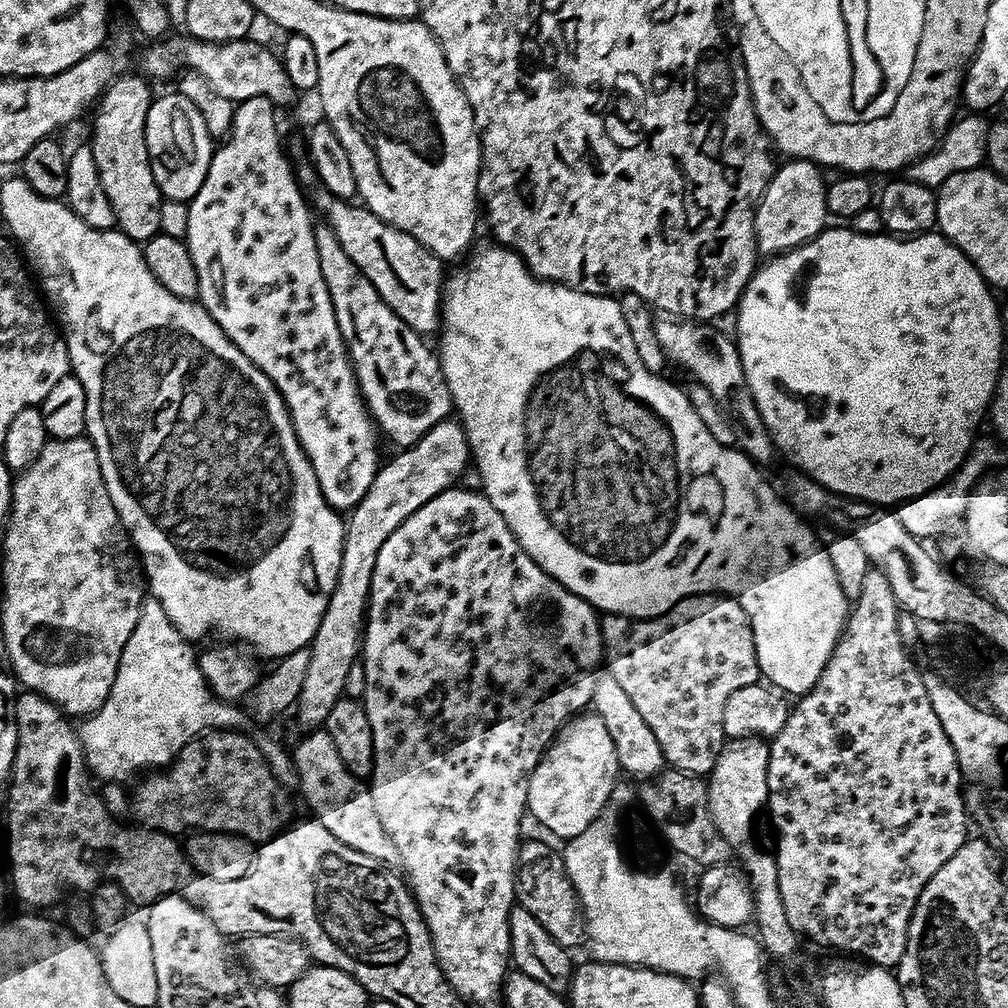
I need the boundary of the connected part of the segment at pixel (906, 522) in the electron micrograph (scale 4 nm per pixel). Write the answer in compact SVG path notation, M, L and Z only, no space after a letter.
M981 435L973 440L972 449L968 452L968 457L964 459L955 472L943 480L937 488L931 488L926 494L915 496L909 500L901 500L895 505L894 511L898 522L902 522L902 527L909 534L914 534L914 538L921 542L928 542L931 536L936 536L947 524L952 524L963 517L966 506L968 505L968 494L988 475L989 472L1001 467L1005 463L1004 448L995 435Z

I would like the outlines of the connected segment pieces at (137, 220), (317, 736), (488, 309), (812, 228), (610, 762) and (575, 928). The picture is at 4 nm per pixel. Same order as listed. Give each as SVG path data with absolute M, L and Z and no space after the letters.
M117 75L105 88L104 95L94 108L96 117L92 120L90 147L94 162L98 162L102 190L106 190L106 198L110 198L110 206L114 206L116 228L125 232L130 239L143 242L161 235L162 197L152 173L152 159L146 150L146 114L154 93L148 89L149 81L143 75L135 75Z
M326 730L309 732L312 733L302 737L297 742L296 749L291 749L290 755L300 775L299 791L304 792L309 806L312 807L311 815L320 820L336 838L346 842L346 846L354 846L354 850L362 850L362 854L370 854L370 858L385 862L395 861L396 847L394 842L390 842L390 834L386 834L386 829L378 818L371 787L361 777L346 770Z
M491 243L485 248L477 247L467 257L468 268L460 268L449 276L447 273L443 281L438 355L440 369L452 395L455 415L468 435L468 450L474 468L480 471L479 487L494 510L506 518L506 526L510 526L522 550L530 554L533 562L546 570L550 578L566 586L566 590L587 600L597 613L645 620L651 616L661 616L687 596L731 596L750 618L761 677L773 689L789 697L805 696L816 685L822 670L830 662L836 643L844 635L844 625L848 623L850 611L850 601L842 594L838 574L834 574L830 554L826 554L821 537L815 536L808 525L811 523L791 507L777 489L776 493L768 485L767 478L760 473L763 471L755 460L740 451L739 447L727 448L720 444L719 438L708 429L707 422L696 413L695 406L688 401L687 394L678 385L655 376L644 365L640 348L632 337L632 328L616 301L619 299L596 296L594 292L580 292L577 288L567 288L565 284L553 284L547 278L538 278L532 269L524 265L524 260L517 252L499 243Z
M789 159L771 173L770 179L765 183L758 196L754 230L756 231L756 251L765 257L771 258L788 251L789 248L798 248L815 238L819 232L824 231L828 216L828 196L821 169L810 160Z
M577 714L564 721L530 778L528 812L531 819L533 816L546 831L567 842L582 834L586 826L600 817L621 776L614 741L610 739L602 718L594 714Z
M525 839L520 845L520 855L516 866L516 904L530 910L538 922L563 948L575 950L586 940L584 927L584 910L574 890L574 882L566 874L563 855L552 848L544 840Z

